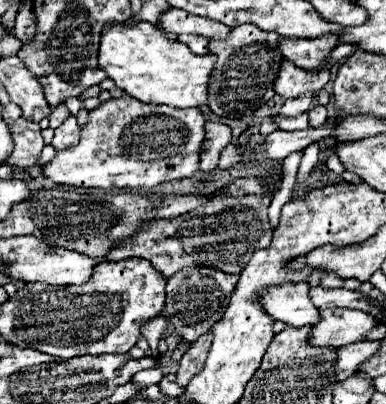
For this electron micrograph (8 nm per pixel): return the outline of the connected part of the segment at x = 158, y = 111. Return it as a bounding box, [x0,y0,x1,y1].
[43,94,205,188]

